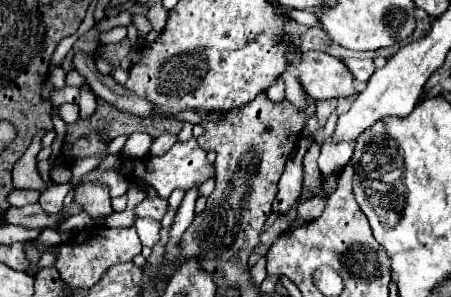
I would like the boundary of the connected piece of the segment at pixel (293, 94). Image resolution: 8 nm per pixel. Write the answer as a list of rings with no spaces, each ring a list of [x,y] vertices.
[[[283,72],[281,74],[281,78],[285,80],[285,96],[291,100],[291,102],[295,102],[295,104],[305,104],[305,100],[303,100],[303,96],[305,96],[305,92],[303,92],[303,88],[301,88],[301,84],[299,84],[299,80],[295,78],[295,76],[291,76],[289,72]]]

